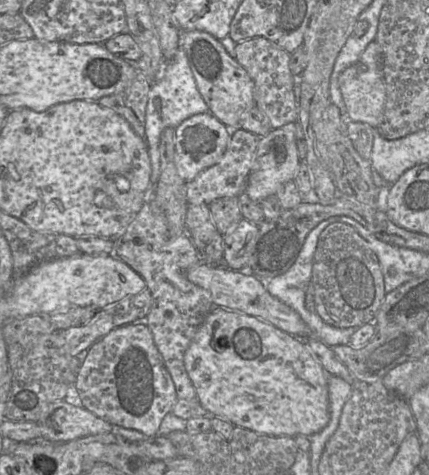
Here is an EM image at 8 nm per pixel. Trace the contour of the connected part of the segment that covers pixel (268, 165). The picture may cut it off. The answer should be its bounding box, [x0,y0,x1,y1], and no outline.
[246,124,300,203]

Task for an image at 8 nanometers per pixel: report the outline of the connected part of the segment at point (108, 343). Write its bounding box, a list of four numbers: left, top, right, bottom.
[75,322,178,437]

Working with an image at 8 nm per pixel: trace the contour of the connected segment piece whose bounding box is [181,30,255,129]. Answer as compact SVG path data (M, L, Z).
M182 32L181 48L186 53L198 90L209 112L228 128L240 128L242 114L255 106L254 83L246 70L228 54L220 40L207 32Z

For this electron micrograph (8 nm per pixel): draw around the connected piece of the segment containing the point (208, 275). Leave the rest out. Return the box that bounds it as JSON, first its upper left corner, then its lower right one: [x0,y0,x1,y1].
[186,262,312,340]

